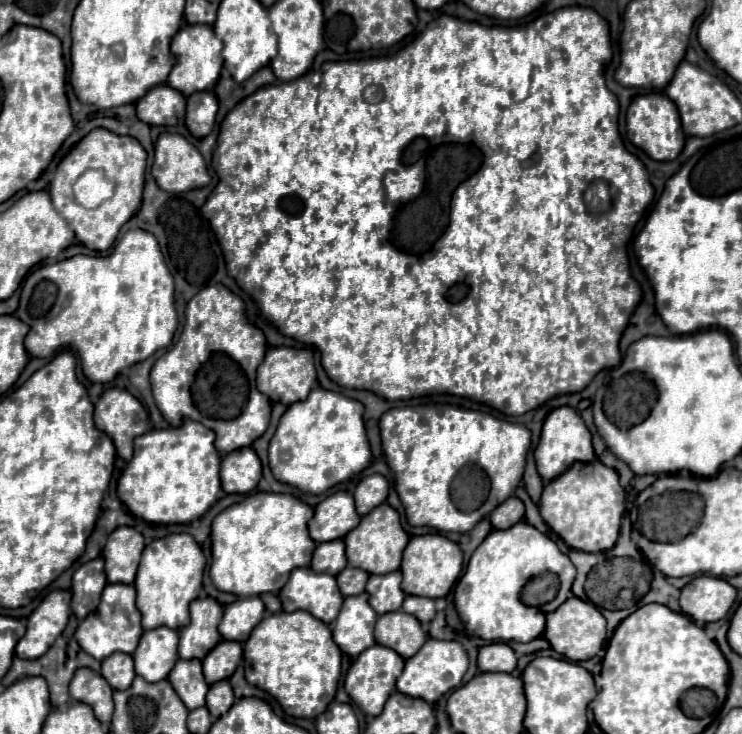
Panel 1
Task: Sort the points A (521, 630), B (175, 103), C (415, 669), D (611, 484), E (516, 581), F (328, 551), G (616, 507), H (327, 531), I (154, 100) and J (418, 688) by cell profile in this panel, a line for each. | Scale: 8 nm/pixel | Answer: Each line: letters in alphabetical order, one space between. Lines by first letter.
A E
B I
C J
D G
F
H

